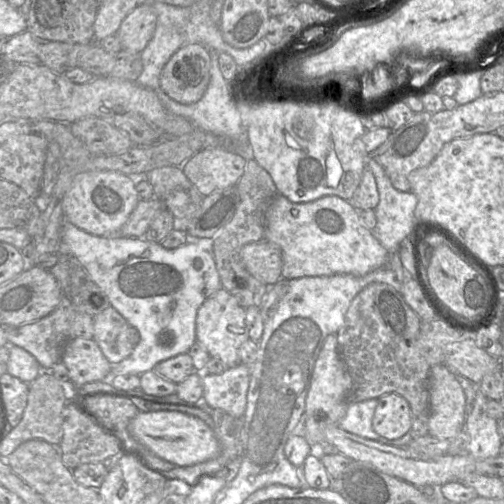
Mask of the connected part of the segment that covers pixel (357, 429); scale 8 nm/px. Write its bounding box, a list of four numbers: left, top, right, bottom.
[338,398,395,445]

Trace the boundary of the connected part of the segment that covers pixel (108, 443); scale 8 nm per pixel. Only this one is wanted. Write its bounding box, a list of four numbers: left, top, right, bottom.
[58,402,119,470]

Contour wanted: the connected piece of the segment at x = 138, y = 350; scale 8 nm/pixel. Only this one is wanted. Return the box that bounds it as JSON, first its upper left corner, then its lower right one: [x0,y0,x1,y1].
[62,220,221,377]

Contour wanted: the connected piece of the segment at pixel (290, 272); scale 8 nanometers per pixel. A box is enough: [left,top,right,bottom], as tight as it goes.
[265,194,388,278]

